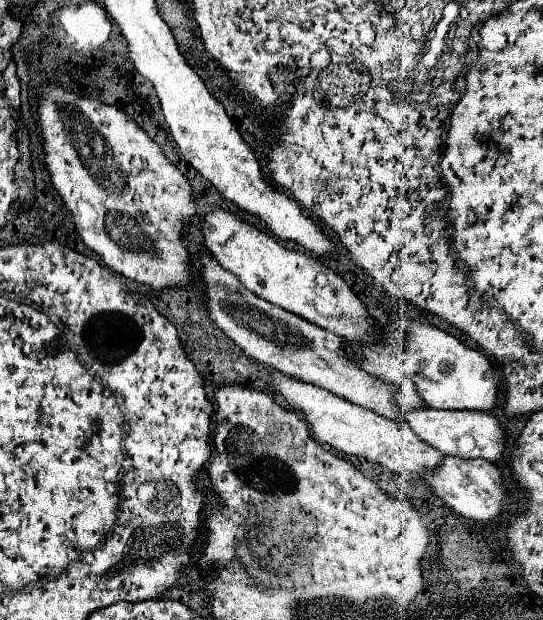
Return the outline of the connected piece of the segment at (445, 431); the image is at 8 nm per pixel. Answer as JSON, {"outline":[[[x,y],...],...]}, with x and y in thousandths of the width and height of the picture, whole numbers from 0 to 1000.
{"outline":[[[766,661],[744,671],[755,690],[781,706],[792,719],[810,726],[818,735],[847,735],[858,742],[891,739],[899,745],[921,745],[932,723],[932,697],[921,677],[899,665],[832,665],[832,661]]]}

